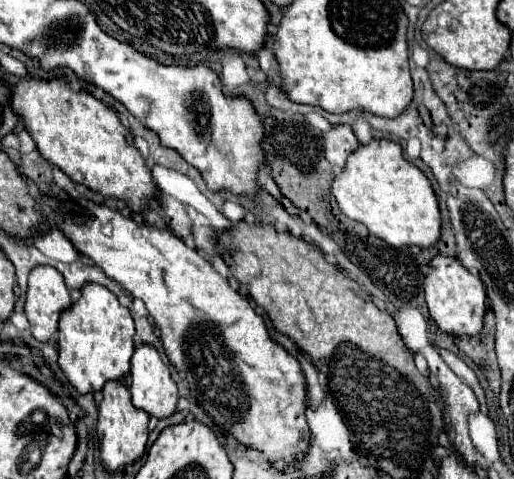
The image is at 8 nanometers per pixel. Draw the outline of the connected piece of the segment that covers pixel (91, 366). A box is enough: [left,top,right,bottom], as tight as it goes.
[59,284,135,394]

